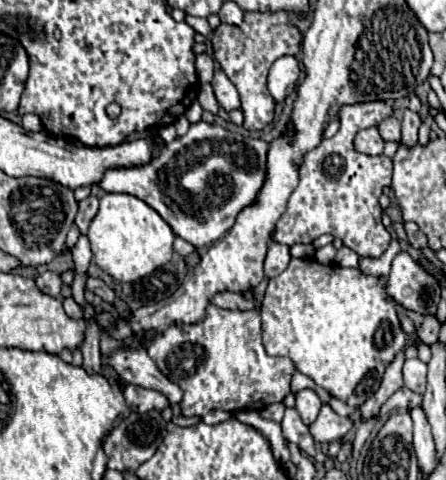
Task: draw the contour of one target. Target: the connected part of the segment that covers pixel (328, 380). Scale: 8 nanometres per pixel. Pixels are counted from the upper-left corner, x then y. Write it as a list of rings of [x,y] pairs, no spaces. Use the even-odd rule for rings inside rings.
[[[292,259],[288,263],[288,267],[278,275],[278,277],[272,277],[268,281],[268,287],[266,287],[266,295],[262,299],[262,343],[264,343],[264,349],[268,355],[284,355],[284,357],[290,357],[294,367],[308,375],[318,387],[326,389],[332,397],[352,405],[352,407],[360,407],[368,397],[372,397],[376,393],[376,389],[380,387],[380,381],[382,381],[382,375],[384,375],[384,369],[394,361],[394,357],[406,347],[408,343],[408,337],[406,333],[402,331],[400,327],[400,321],[398,321],[398,313],[396,313],[396,307],[394,303],[388,299],[388,293],[384,289],[384,285],[380,283],[378,277],[370,277],[370,275],[364,275],[360,273],[358,269],[344,269],[340,267],[338,263],[332,263],[332,265],[320,265],[318,261],[314,259]]]

